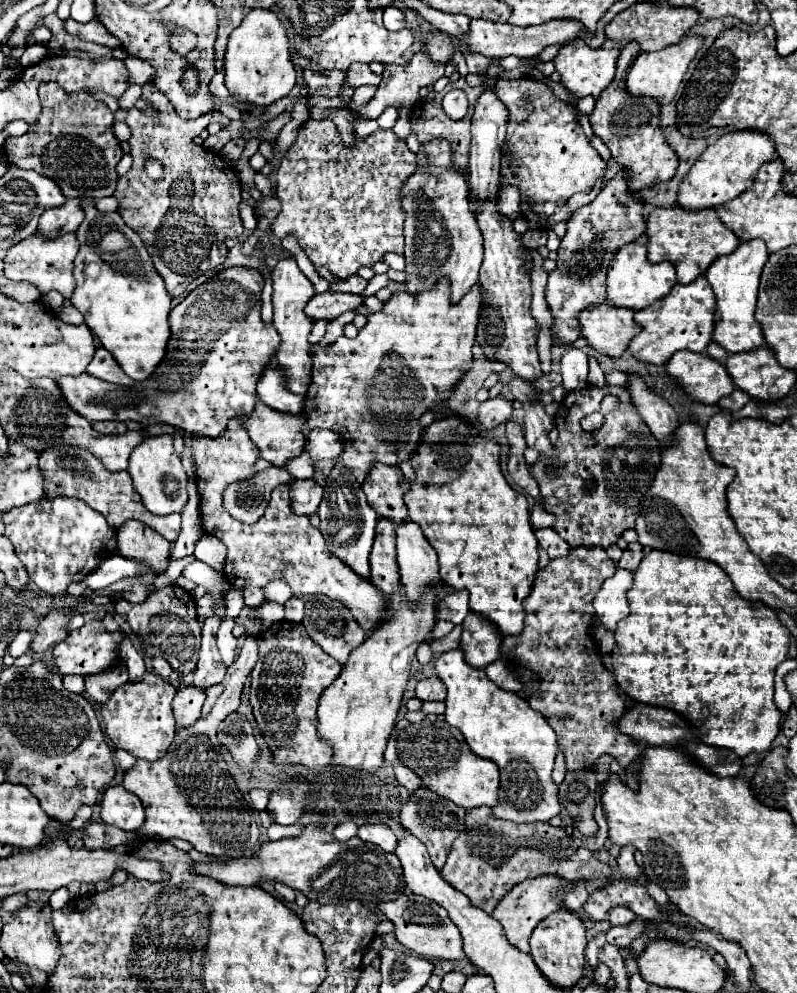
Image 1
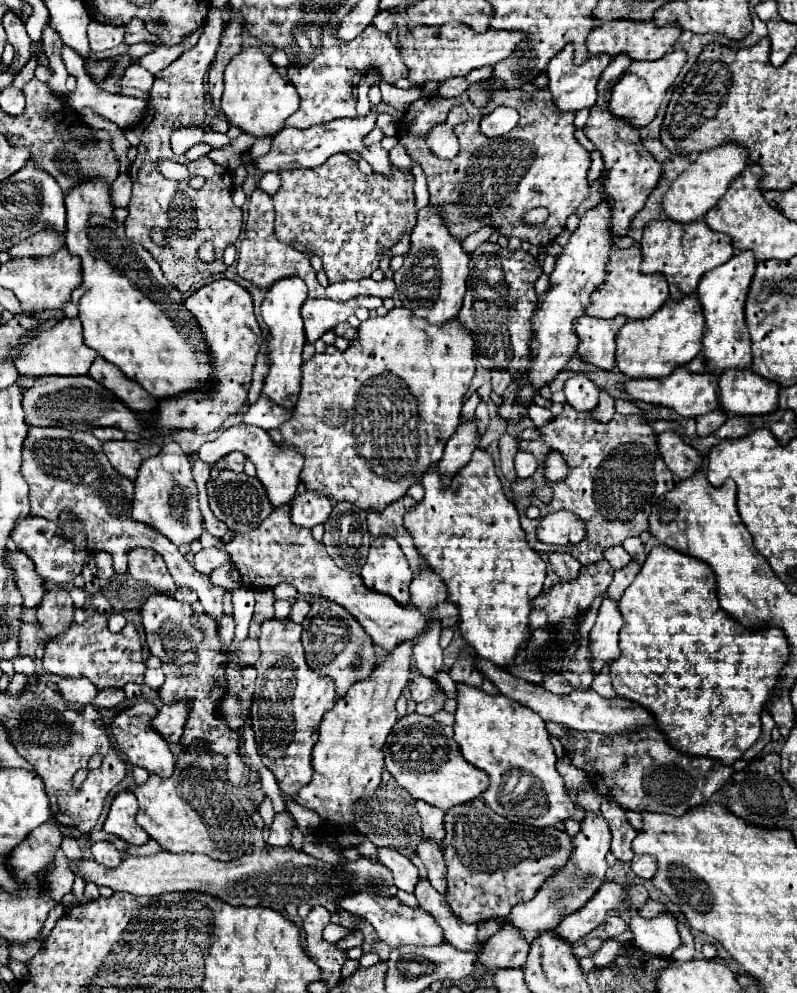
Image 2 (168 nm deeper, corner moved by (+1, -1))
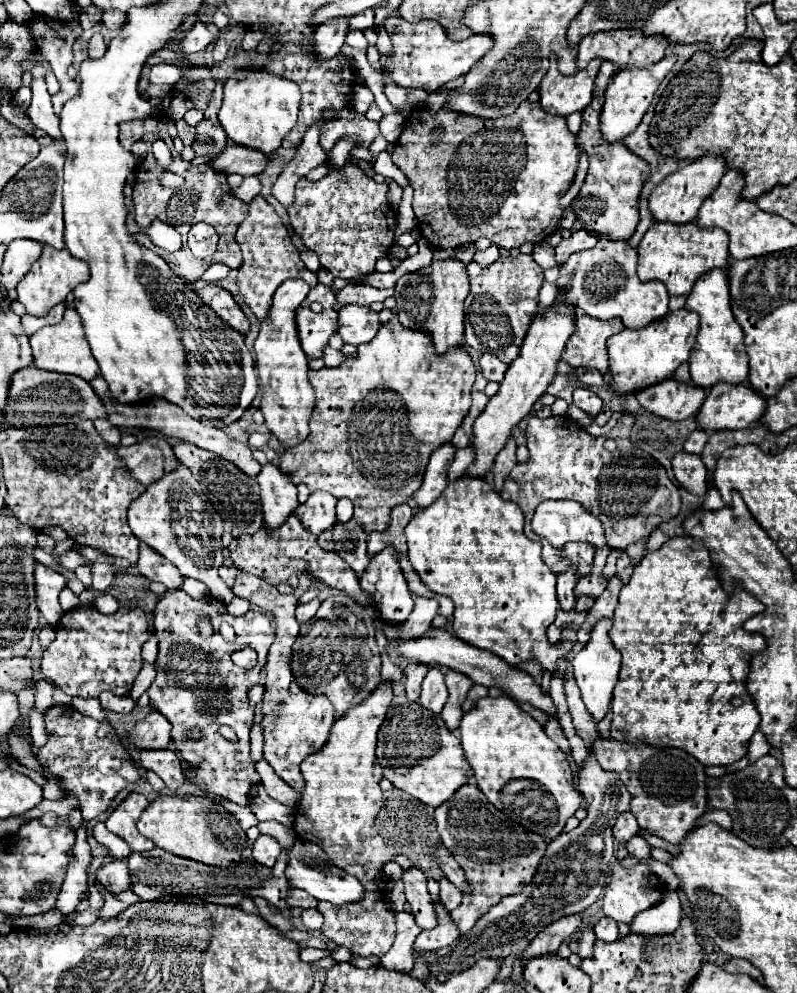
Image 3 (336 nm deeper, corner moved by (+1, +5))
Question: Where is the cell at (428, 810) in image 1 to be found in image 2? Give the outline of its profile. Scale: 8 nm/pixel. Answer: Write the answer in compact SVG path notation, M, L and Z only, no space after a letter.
M421 838L417 844L417 856L421 858L421 862L427 868L427 876L431 880L431 884L445 894L447 890L447 880L445 880L445 860L443 860L443 852L439 848L439 844L431 838Z

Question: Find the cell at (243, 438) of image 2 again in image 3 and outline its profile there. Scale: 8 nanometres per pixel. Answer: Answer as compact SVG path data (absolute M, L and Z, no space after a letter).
M265 464L257 476L261 488L261 510L263 510L263 526L275 530L283 526L283 522L297 508L297 488L291 484L289 476L283 474L277 466Z

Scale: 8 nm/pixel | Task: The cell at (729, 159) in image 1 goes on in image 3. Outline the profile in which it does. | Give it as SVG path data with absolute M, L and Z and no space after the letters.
M707 156L707 158L699 158L695 162L689 162L683 170L677 170L675 174L669 174L661 184L655 186L655 190L649 196L649 210L653 214L653 220L671 222L671 224L693 222L699 206L719 186L719 180L725 172L727 172L727 164L723 162L723 158Z

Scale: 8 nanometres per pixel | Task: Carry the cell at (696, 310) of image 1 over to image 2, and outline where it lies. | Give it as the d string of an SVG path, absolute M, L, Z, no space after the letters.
M697 294L681 300L667 300L659 312L643 320L627 320L617 338L617 368L631 378L661 378L671 374L677 366L689 364L701 352L701 338L705 330L703 310Z

